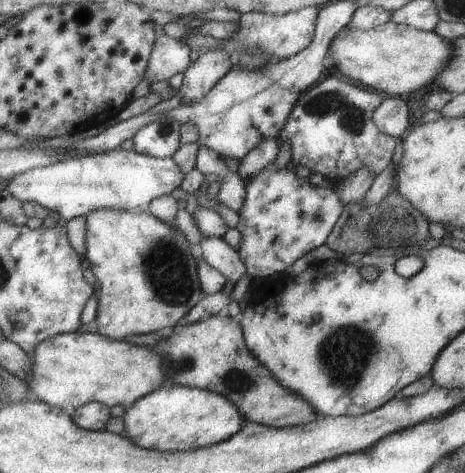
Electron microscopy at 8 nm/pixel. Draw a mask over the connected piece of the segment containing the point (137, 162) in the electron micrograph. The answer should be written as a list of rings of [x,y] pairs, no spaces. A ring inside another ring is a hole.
[[[120,145],[114,150],[85,157],[55,162],[16,174],[6,190],[20,201],[40,203],[51,210],[52,215],[72,220],[74,217],[88,216],[94,210],[135,211],[146,208],[149,202],[181,186],[184,174],[178,164],[170,158],[158,158],[140,154],[134,149],[124,150]]]

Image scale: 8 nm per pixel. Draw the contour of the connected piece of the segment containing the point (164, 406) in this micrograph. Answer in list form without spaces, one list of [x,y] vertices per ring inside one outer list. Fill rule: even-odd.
[[[172,382],[137,400],[122,417],[126,424],[125,436],[136,446],[166,452],[198,450],[220,444],[236,436],[247,421],[228,397],[212,390],[174,385]]]

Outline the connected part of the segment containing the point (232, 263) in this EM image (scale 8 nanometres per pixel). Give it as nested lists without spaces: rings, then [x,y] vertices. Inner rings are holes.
[[[204,237],[200,242],[202,257],[212,268],[221,272],[227,280],[236,284],[248,274],[238,250],[228,245],[223,238]]]

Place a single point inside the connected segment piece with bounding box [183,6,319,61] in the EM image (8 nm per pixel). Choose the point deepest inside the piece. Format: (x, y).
(281, 37)

